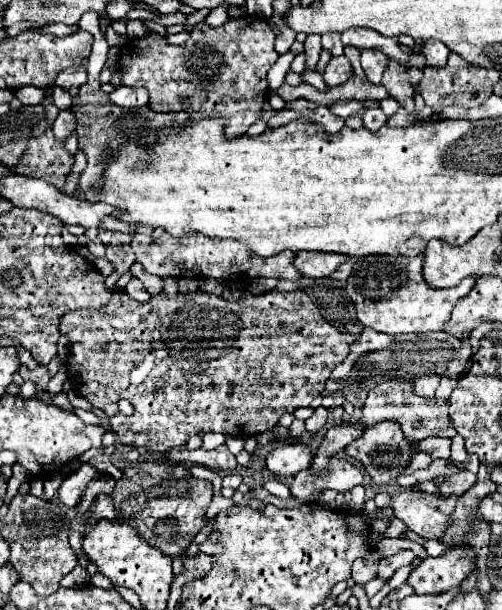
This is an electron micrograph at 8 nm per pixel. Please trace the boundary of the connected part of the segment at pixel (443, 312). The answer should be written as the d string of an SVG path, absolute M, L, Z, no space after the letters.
M358 257L354 259L352 275L348 277L348 297L354 301L358 321L374 331L388 335L402 333L436 333L448 323L448 317L458 299L472 291L478 277L464 279L452 289L432 289L422 275L424 257Z

